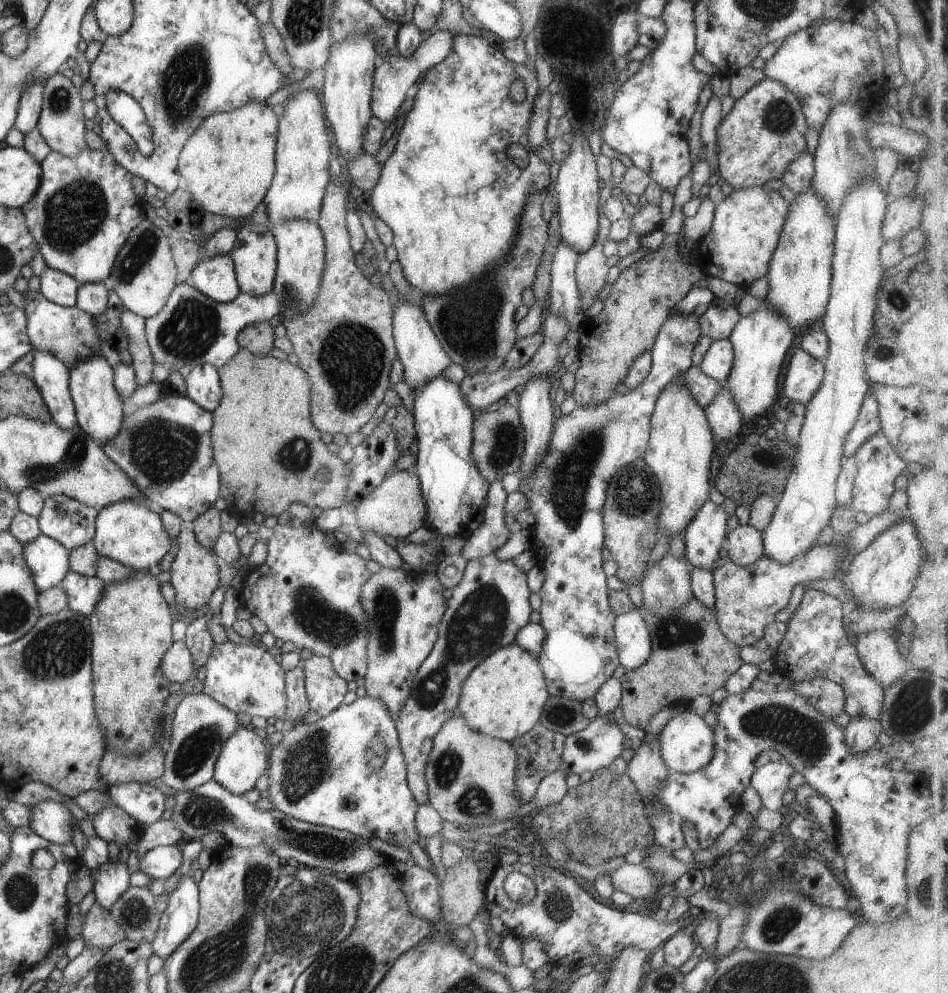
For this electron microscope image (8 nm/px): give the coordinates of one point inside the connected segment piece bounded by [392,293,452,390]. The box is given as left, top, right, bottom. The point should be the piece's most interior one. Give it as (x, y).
(423, 358)

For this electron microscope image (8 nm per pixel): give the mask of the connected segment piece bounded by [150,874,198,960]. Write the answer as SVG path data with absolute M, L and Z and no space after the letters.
M188 874L168 894L166 908L160 914L155 938L150 942L153 954L164 960L193 932L198 921L198 886Z

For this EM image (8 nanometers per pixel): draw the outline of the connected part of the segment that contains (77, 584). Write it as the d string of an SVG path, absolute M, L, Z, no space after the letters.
M67 571L59 582L59 586L66 594L66 608L86 617L94 611L104 584L95 576L86 577L73 571Z

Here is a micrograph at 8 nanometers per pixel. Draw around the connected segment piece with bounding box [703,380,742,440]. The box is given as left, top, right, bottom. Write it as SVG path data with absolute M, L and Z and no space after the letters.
M721 381L720 385L718 395L703 409L703 412L713 434L719 436L721 440L727 440L733 434L737 434L742 418L734 400L731 400L727 381Z

